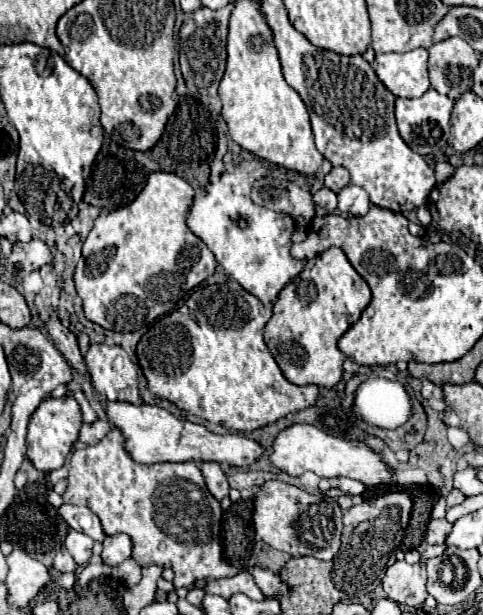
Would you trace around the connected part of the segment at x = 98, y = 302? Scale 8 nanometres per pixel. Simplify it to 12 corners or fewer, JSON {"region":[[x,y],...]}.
{"region":[[150,173],[84,241],[90,321],[138,331],[214,273],[194,189]]}

